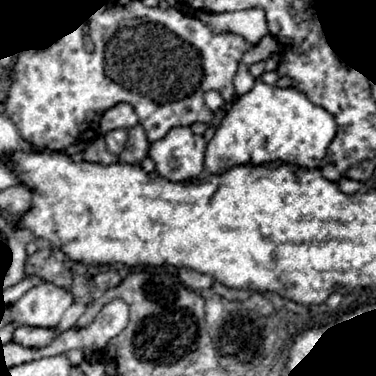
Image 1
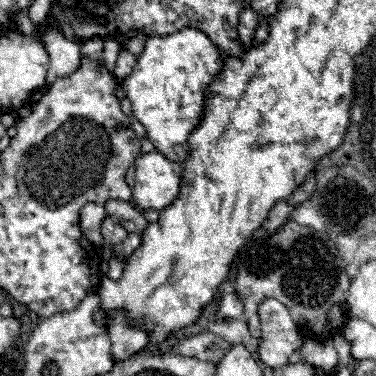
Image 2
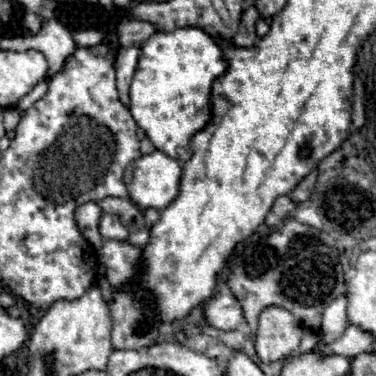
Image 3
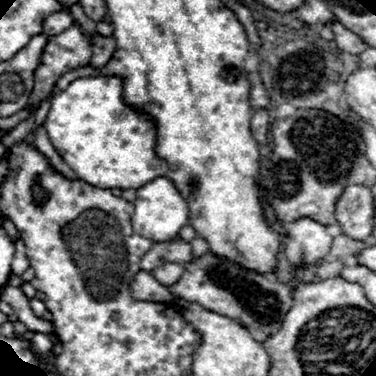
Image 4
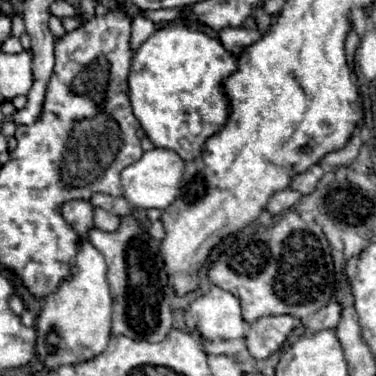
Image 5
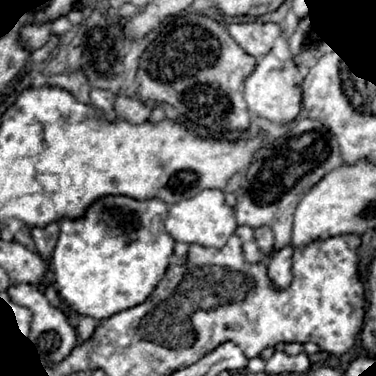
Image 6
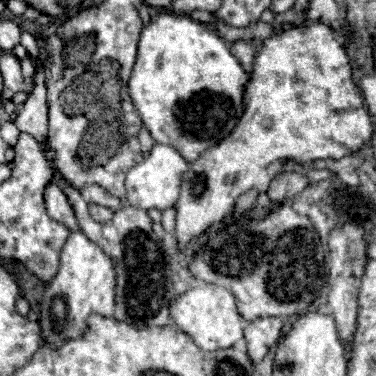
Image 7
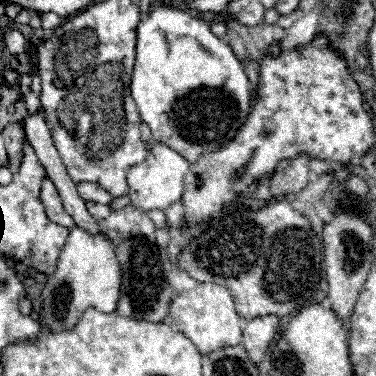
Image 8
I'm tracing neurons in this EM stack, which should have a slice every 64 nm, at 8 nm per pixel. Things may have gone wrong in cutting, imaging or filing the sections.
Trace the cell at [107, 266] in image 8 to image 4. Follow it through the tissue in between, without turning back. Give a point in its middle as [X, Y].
[231, 367]

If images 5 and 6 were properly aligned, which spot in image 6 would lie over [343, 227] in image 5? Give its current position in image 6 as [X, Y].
[122, 43]

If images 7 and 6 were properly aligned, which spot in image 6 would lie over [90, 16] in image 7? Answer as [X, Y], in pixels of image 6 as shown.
[115, 372]

